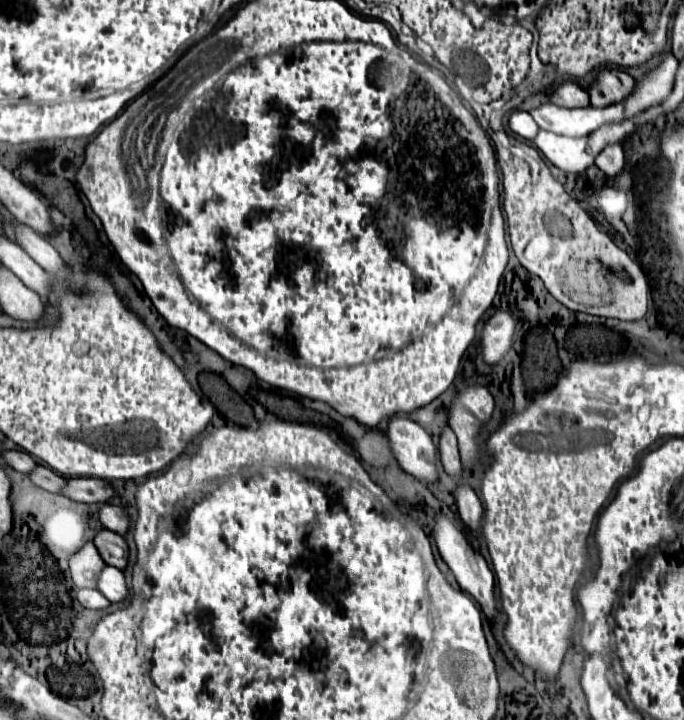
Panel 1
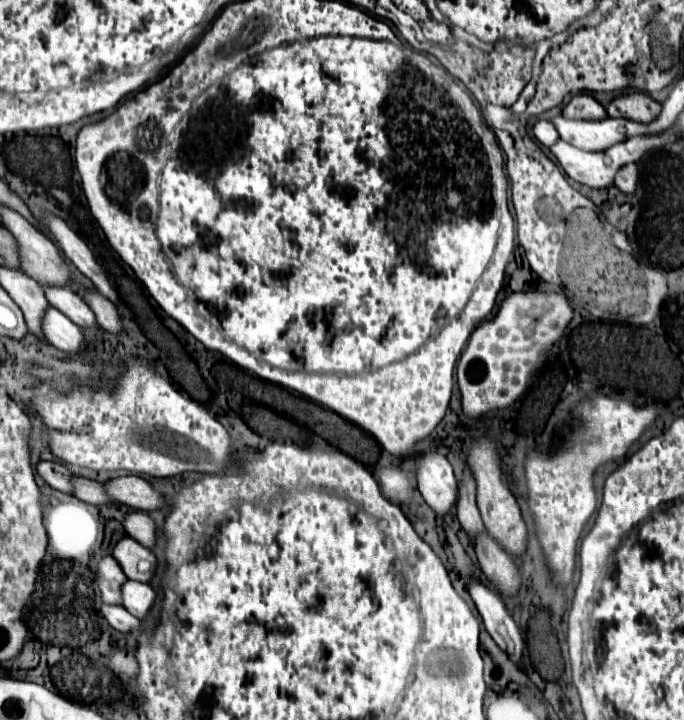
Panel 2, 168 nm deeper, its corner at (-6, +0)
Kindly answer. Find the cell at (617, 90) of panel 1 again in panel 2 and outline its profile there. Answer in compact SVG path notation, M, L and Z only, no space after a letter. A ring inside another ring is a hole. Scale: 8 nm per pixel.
M628 94L614 98L606 108L610 118L628 118L640 124L652 122L660 114L662 106L646 94Z

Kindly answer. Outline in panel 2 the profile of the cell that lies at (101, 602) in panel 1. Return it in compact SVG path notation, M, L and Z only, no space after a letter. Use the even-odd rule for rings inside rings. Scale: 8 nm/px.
M104 604L104 618L108 618L110 626L118 632L140 632L142 620L134 618L126 608L122 606L110 606Z

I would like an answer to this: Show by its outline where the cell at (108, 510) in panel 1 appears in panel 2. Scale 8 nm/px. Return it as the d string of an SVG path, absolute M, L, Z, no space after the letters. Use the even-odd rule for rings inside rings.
M132 512L132 514L128 514L126 520L124 520L124 528L126 528L128 536L138 540L146 548L152 548L156 544L156 538L158 538L156 524L154 524L154 520L146 512Z

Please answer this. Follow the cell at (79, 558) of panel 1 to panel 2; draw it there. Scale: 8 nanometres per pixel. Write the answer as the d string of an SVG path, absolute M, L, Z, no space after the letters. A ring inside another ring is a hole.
M104 556L98 564L98 584L102 592L102 600L106 604L122 606L122 584L126 574L122 572L120 564L112 556Z

